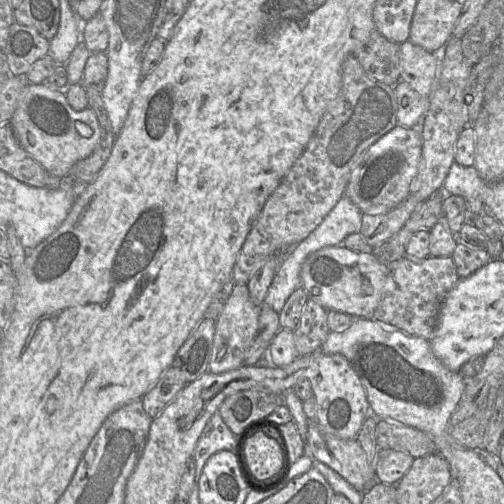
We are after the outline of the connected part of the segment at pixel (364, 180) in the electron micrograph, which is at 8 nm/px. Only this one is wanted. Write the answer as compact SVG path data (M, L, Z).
M397 125L372 144L353 169L345 196L363 212L385 214L402 203L418 174L422 158L422 136L416 129Z

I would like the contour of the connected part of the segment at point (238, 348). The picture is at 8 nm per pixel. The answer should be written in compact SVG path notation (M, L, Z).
M235 284L222 312L215 321L209 373L221 374L244 365L246 351L258 334L259 311L260 307L250 299L247 284Z

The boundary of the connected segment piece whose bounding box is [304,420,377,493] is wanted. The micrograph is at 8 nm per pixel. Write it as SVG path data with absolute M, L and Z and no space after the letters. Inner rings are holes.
M315 420L309 421L304 455L336 471L359 492L365 492L377 481L356 438L341 439L326 433Z

